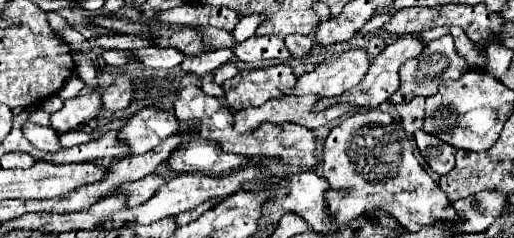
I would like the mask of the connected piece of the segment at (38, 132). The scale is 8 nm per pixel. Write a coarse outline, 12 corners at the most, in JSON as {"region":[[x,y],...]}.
{"region":[[32,122],[22,126],[24,136],[46,152],[58,152],[58,134]]}

